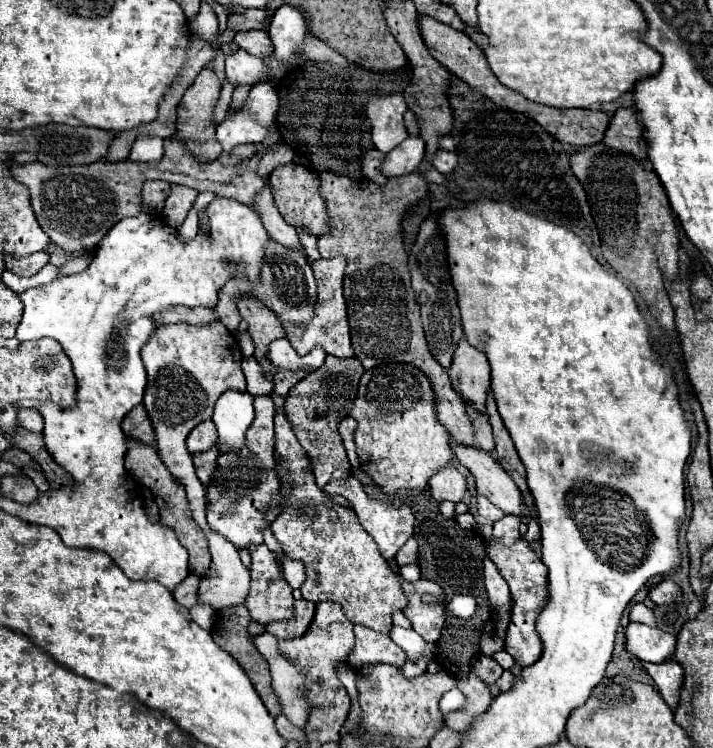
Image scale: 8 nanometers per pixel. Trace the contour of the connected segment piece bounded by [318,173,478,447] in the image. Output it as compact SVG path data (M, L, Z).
M320 173L320 191L326 199L332 229L318 239L320 255L334 257L346 255L348 269L344 277L344 297L348 305L348 323L352 335L354 355L362 361L364 369L382 363L404 361L426 371L434 383L438 399L438 421L448 427L454 443L478 447L474 443L474 427L464 411L462 397L452 389L446 369L432 357L420 319L420 307L410 283L408 255L402 243L402 217L404 211L430 193L424 173L408 173L390 177L386 185L376 185L368 179L348 179L340 175Z

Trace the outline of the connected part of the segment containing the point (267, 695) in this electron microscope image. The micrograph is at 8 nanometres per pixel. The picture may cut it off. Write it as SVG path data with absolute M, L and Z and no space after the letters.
M236 605L236 607L224 607L224 609L218 609L216 611L216 619L214 619L214 625L212 625L212 637L214 641L224 649L228 651L230 655L234 655L234 659L242 665L242 669L248 673L250 681L254 683L260 699L264 701L264 705L268 707L268 711L276 717L282 709L280 709L280 703L278 703L278 697L274 695L274 689L270 685L270 669L268 669L268 661L258 653L256 645L254 645L254 637L248 633L248 625L252 623L250 615L248 615L248 609L244 605Z

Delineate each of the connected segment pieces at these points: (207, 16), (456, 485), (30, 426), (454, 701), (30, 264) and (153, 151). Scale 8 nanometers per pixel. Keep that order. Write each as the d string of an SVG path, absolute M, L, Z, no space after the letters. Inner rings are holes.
M202 1L200 11L194 15L194 19L190 21L190 29L192 35L196 39L202 39L206 43L216 45L216 35L218 35L218 21L216 21L216 13L212 11L212 7Z
M448 463L446 467L442 467L440 471L436 471L436 473L430 477L428 487L430 487L434 499L438 499L438 501L450 499L450 501L458 503L458 501L464 497L466 479L464 479L464 475L456 469L454 463Z
M20 409L20 425L28 431L34 431L34 433L42 433L44 428L44 421L42 421L42 415L36 411L36 409Z
M450 689L448 693L444 693L444 697L442 697L442 701L440 701L440 713L442 713L442 717L446 717L446 715L452 713L452 711L462 709L464 703L466 703L464 693L462 693L460 689Z
M38 251L26 257L14 257L14 255L4 255L4 265L8 271L12 271L14 275L20 277L32 277L36 275L46 263L50 261L50 253L48 251Z
M138 135L130 151L130 161L160 161L164 157L164 139Z

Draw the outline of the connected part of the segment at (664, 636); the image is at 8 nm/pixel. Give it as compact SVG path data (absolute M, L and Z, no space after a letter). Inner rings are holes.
M630 623L626 627L626 649L642 661L664 663L674 655L676 637L658 627Z

